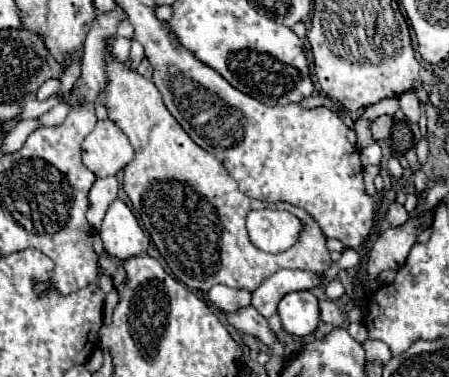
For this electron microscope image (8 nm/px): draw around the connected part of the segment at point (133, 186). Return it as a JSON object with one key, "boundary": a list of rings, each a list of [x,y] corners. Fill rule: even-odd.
{"boundary":[[[113,38],[107,40],[103,50],[107,74],[103,102],[109,110],[109,120],[125,132],[135,148],[135,158],[125,168],[123,190],[133,202],[133,208],[139,212],[143,226],[151,234],[151,240],[175,278],[189,288],[203,292],[211,290],[215,284],[253,292],[265,278],[273,276],[281,268],[325,272],[331,266],[327,238],[315,218],[293,204],[277,202],[275,208],[289,210],[305,222],[305,230],[301,232],[295,248],[289,248],[283,254],[265,254],[249,242],[245,228],[247,212],[267,208],[269,204],[241,194],[225,166],[185,134],[179,122],[165,108],[153,82],[115,60],[111,56],[111,46]]]}

